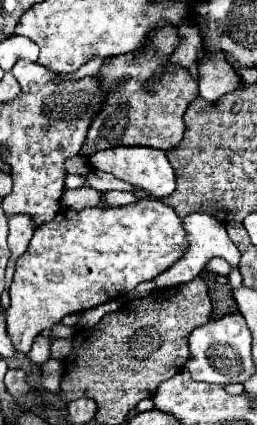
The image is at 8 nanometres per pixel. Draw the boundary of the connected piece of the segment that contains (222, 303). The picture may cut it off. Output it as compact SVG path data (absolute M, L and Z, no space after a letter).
M201 272L201 278L205 280L207 288L209 288L209 298L211 298L211 304L213 304L213 318L219 318L227 312L233 312L235 310L235 300L231 296L231 286L229 286L229 280L215 274L215 272Z

